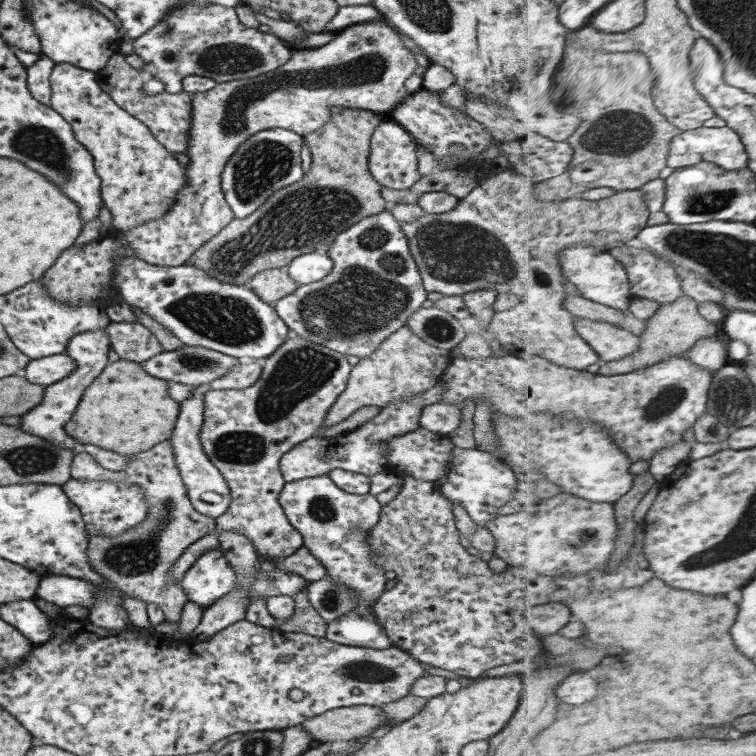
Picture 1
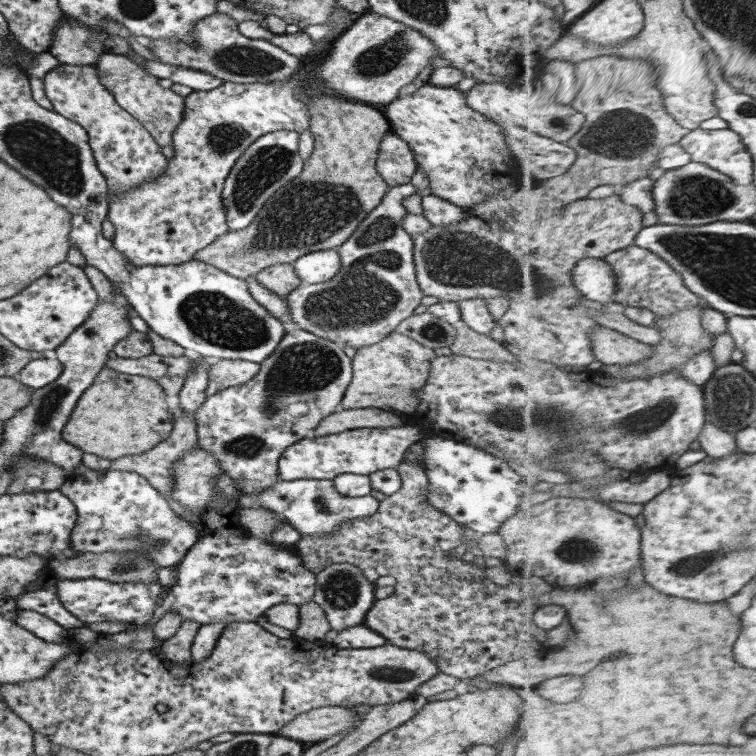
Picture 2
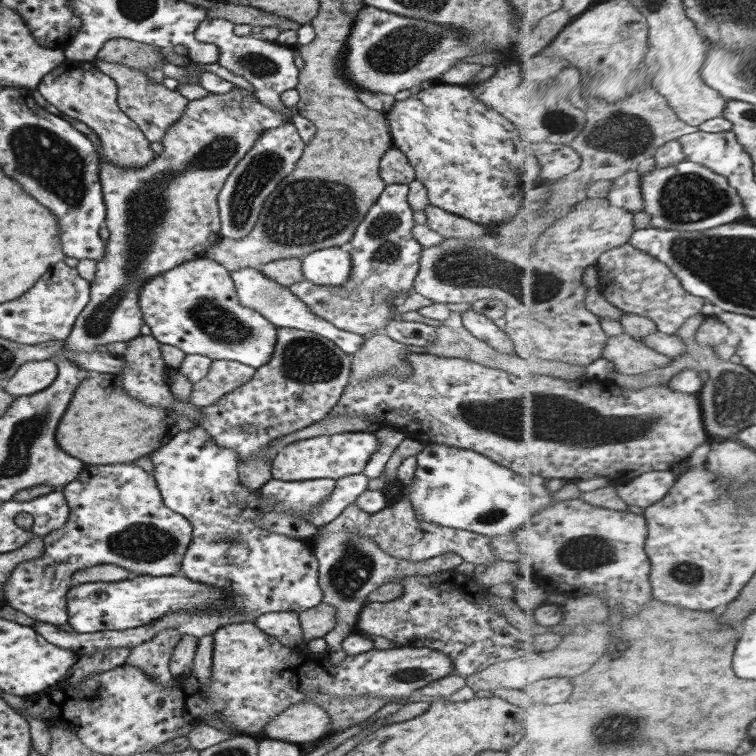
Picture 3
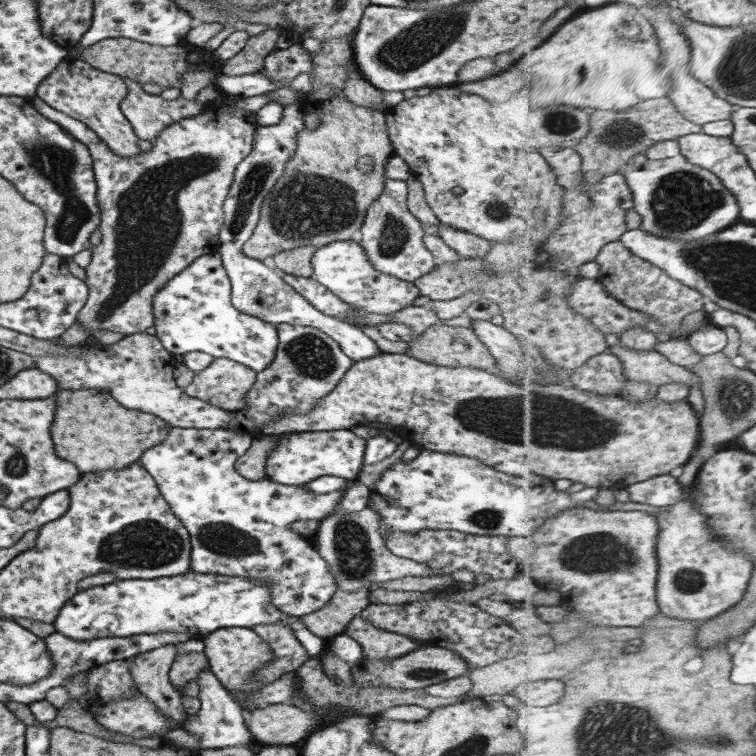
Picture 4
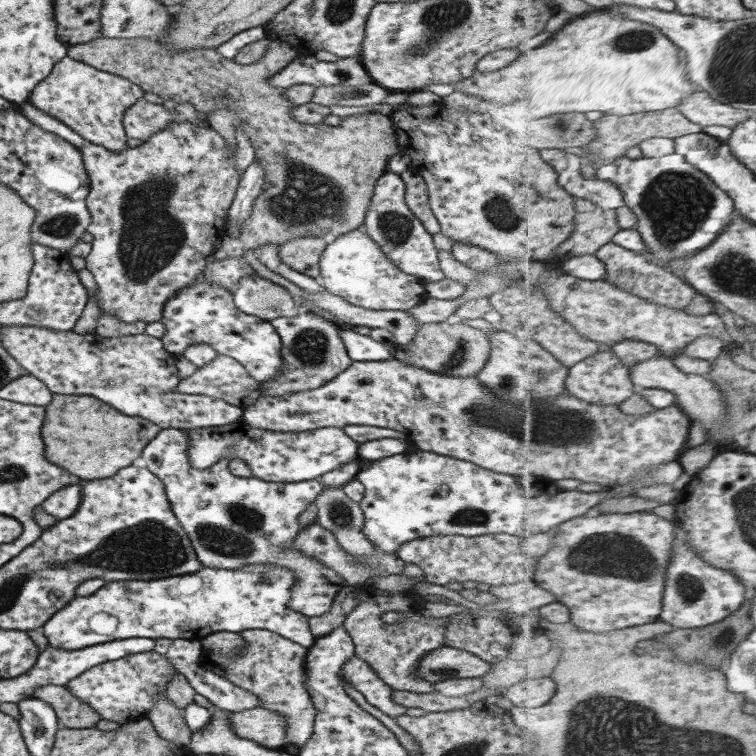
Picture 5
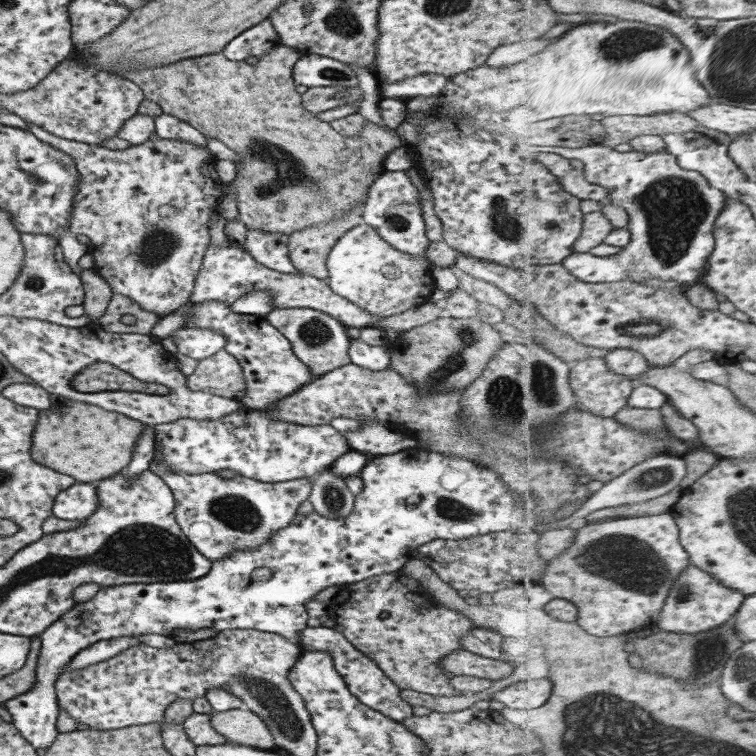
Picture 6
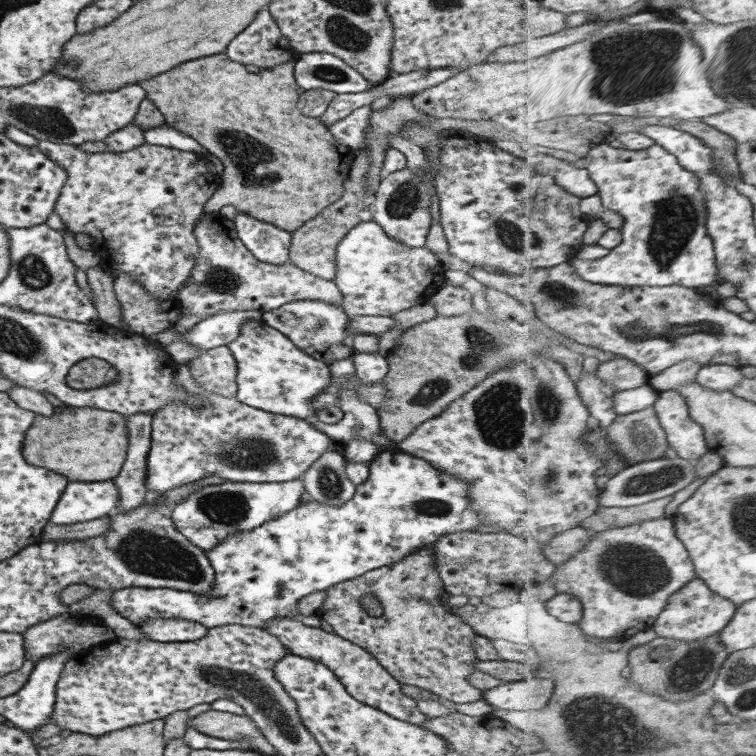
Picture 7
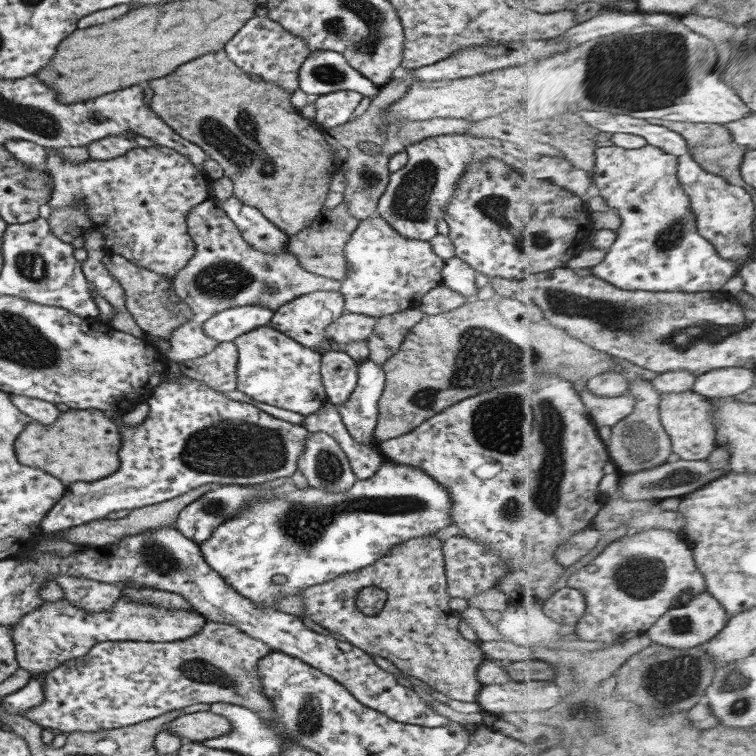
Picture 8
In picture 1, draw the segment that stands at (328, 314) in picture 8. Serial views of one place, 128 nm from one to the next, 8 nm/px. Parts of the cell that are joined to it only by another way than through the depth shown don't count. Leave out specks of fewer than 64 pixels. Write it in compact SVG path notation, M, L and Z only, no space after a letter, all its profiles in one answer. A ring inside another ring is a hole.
M300 335L286 339L264 362L260 378L251 387L243 389L209 389L204 394L204 414L200 429L200 444L210 462L226 477L230 487L230 502L228 510L216 519L216 528L196 540L184 550L172 565L170 576L174 582L182 580L184 573L196 563L200 556L216 547L220 547L218 536L221 531L229 530L244 534L252 541L258 556L266 558L286 558L303 546L303 536L290 524L279 503L279 494L284 488L284 478L280 472L279 461L285 452L296 444L308 440L324 422L326 414L336 398L344 392L351 368L346 355L332 349L310 342Z

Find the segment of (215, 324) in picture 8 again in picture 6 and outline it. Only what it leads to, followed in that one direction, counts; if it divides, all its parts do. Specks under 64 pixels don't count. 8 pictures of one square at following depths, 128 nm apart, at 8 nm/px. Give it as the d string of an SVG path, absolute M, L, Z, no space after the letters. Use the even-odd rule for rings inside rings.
M180 328L169 336L178 352L198 361L216 354L226 344L224 334L210 328Z

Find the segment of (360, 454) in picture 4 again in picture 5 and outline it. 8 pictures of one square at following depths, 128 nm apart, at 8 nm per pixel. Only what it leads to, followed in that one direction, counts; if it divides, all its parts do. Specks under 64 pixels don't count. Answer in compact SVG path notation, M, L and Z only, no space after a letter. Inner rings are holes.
M240 418L223 427L186 429L190 436L189 464L204 470L216 465L222 458L228 461L240 458L254 478L273 483L299 483L321 477L323 474L358 460L360 443L338 427L317 428L304 432L276 432L248 426Z

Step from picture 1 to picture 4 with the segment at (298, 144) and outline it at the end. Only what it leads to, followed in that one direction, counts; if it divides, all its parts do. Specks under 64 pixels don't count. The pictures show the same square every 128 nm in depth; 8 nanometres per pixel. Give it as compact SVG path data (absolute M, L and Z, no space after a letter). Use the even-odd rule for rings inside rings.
M302 103L284 105L282 119L278 124L258 126L256 129L253 149L236 167L228 197L222 206L225 218L223 228L219 233L221 240L219 253L231 282L231 303L236 310L259 317L274 326L292 324L318 328L336 340L342 352L355 362L382 354L376 342L364 334L361 327L342 322L316 310L316 307L312 306L283 279L280 272L266 267L258 260L247 258L242 252L243 244L252 236L252 232L258 225L264 198L282 176L286 160L292 158L292 154L298 148L296 135L305 128L306 112L307 109Z

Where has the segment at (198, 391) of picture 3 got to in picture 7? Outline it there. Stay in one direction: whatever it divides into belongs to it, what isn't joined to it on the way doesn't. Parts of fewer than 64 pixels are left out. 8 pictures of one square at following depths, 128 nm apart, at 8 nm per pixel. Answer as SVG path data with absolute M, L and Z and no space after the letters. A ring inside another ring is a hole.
M228 345L202 352L187 367L204 389L228 398L237 396L237 362ZM86 358L76 363L68 372L68 382L74 389L94 389L114 382L118 370L102 360Z

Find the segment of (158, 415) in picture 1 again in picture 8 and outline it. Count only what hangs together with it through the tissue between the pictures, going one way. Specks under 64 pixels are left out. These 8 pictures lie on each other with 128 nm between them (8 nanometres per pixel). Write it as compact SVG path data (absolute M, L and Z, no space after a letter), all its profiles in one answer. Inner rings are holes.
M68 410L62 412L54 424L28 423L18 435L14 448L22 465L40 468L59 478L65 486L78 482L99 481L120 468L122 436L116 422L106 418L98 410Z

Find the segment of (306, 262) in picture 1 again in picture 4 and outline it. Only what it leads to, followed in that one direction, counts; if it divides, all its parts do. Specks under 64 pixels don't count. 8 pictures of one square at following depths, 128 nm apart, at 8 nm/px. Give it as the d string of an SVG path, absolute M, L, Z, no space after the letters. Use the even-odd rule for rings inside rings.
M357 238L339 240L318 248L311 262L312 278L329 289L337 300L362 310L362 313L391 315L412 306L414 300L421 295L414 283L376 271Z

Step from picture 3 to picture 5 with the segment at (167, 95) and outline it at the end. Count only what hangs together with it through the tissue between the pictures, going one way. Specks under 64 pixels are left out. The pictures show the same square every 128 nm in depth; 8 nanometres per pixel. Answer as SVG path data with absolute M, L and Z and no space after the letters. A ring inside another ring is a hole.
M140 98L124 112L124 130L128 138L147 141L177 118L180 114L176 110L167 110L163 105Z

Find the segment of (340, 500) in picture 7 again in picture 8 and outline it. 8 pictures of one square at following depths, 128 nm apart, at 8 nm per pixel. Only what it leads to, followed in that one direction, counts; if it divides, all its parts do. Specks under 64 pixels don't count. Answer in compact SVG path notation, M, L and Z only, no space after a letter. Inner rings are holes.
M327 432L306 435L298 469L310 487L324 492L347 491L357 481L346 453Z

